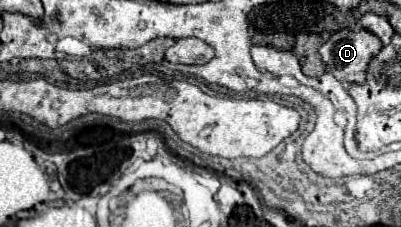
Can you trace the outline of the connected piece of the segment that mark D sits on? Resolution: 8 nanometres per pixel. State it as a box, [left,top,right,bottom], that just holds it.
[319,28,381,82]

